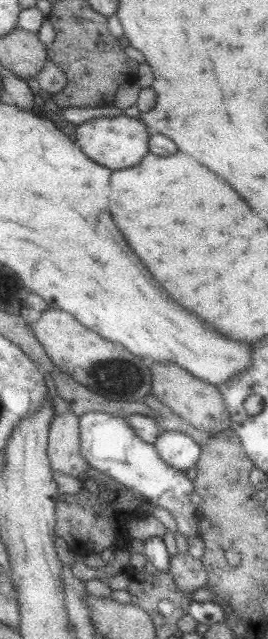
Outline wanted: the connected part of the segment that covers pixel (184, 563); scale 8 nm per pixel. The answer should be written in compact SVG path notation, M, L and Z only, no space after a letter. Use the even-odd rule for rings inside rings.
M176 552L170 555L168 571L173 576L176 586L188 594L202 588L206 582L203 564L188 553Z

